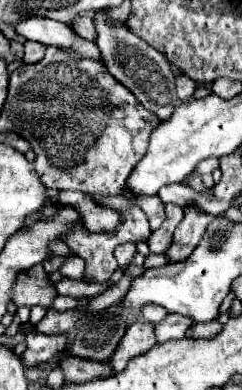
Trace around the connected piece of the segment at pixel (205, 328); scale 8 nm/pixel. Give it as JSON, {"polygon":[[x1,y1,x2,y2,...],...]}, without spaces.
{"polygon":[[214,319,212,323,194,323,192,329,188,329,188,337,202,337,202,339,214,339,222,331,222,325]]}

